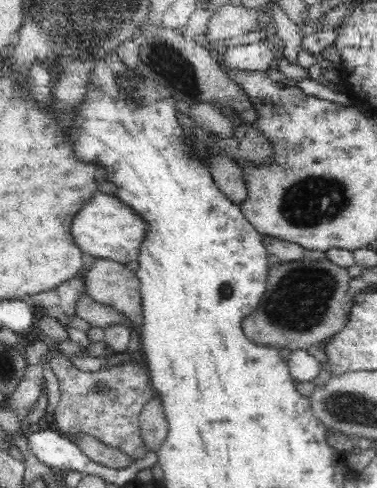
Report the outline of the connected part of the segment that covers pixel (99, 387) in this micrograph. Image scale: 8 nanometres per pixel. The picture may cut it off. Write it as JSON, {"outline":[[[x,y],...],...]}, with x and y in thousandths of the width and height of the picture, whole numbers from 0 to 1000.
{"outline":[[[135,723],[125,738],[154,777],[159,801],[156,830],[133,857],[138,877],[149,877],[154,885],[180,893],[180,898],[191,898],[207,887],[244,891],[244,895],[268,902],[276,910],[318,920],[353,943],[374,941],[390,928],[371,893],[374,867],[369,865],[369,852],[379,832],[414,807],[398,783],[398,773],[387,766],[382,754],[350,740],[241,762],[207,756],[191,740],[162,725]]]}

